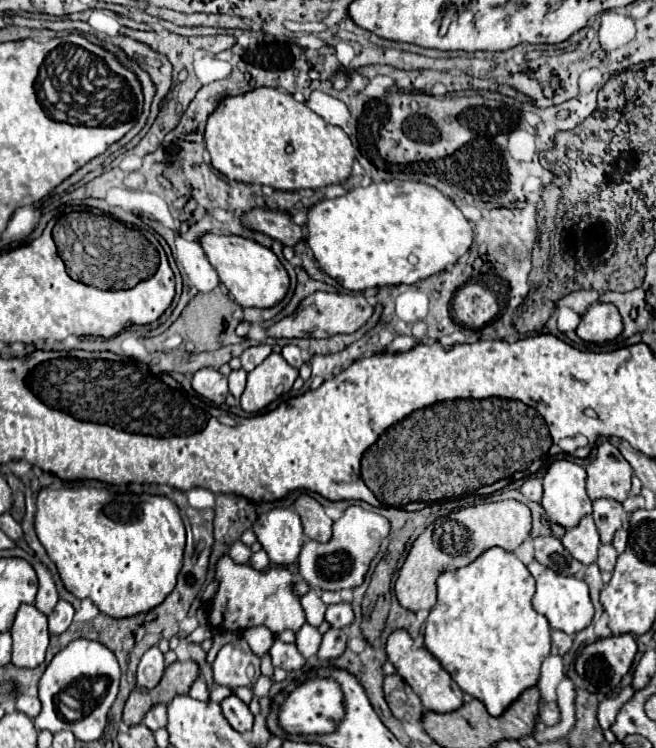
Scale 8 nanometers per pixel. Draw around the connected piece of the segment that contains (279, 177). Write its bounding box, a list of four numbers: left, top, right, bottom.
[205,88,355,190]

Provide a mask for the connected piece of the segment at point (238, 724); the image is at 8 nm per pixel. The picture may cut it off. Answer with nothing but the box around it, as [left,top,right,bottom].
[221,694,253,732]

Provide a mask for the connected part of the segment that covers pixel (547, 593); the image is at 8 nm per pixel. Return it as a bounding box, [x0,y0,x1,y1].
[527,560,593,634]

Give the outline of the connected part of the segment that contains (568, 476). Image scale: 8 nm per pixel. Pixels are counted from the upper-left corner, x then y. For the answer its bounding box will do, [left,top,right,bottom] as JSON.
[543,460,591,528]

